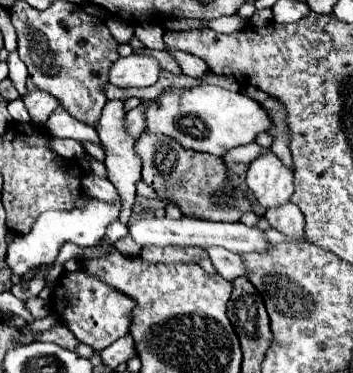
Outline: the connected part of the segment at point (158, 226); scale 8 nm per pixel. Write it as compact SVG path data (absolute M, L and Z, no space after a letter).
M181 217L181 219L137 219L129 225L129 235L139 247L225 247L233 253L259 253L259 251L269 251L273 243L267 241L265 231L257 227L247 227L243 223L213 223L213 221L203 221L195 217Z

